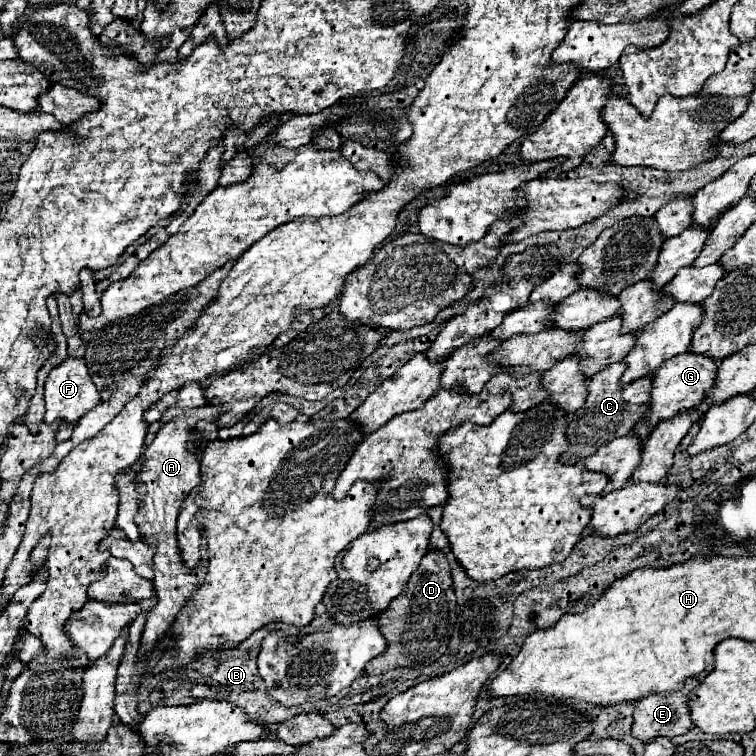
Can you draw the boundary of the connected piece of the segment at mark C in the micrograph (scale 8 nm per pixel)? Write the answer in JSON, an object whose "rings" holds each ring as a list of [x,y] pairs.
{"rings":[[[621,360],[621,362],[609,364],[607,368],[603,368],[603,372],[597,372],[589,380],[589,386],[587,386],[589,396],[587,396],[583,408],[579,408],[579,412],[569,416],[567,438],[571,442],[571,448],[567,450],[567,454],[561,456],[563,462],[581,464],[587,456],[595,454],[599,450],[599,446],[605,444],[607,440],[613,440],[615,436],[625,436],[627,432],[631,432],[631,428],[635,428],[635,424],[643,420],[645,412],[649,412],[653,376],[641,376],[639,380],[633,380],[631,384],[623,386],[621,376],[625,370],[627,370],[627,364],[625,364],[625,360]]]}

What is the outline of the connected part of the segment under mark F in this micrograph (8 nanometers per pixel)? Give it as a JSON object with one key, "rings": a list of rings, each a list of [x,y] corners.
{"rings":[[[69,356],[49,372],[45,380],[45,406],[47,406],[45,422],[53,422],[57,418],[65,422],[77,422],[85,412],[89,412],[89,408],[95,408],[99,402],[101,402],[101,396],[89,376],[89,370],[83,358]]]}

